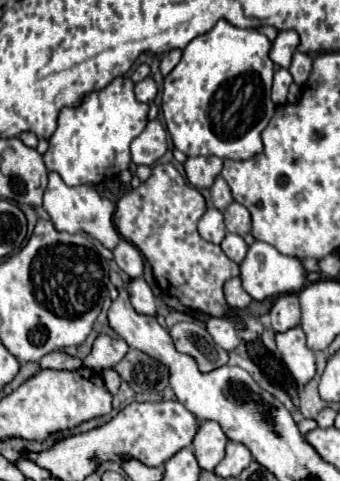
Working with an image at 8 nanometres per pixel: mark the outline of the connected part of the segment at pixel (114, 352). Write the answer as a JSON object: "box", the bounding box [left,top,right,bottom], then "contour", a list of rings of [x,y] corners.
{"box":[82,335,128,373],"contour":[[[98,335],[94,345],[92,345],[90,355],[82,361],[82,365],[98,373],[106,367],[116,365],[126,355],[126,351],[128,351],[128,345],[122,339],[114,339],[114,337],[108,337],[108,335]]]}

